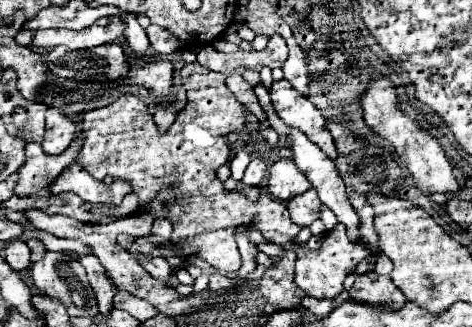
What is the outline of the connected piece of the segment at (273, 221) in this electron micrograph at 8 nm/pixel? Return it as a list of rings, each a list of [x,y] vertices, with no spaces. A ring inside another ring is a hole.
[[[198,62],[187,63],[180,70],[182,83],[186,89],[187,103],[175,118],[175,124],[167,134],[161,134],[147,114],[147,106],[139,95],[123,94],[117,97],[117,102],[99,110],[91,110],[81,114],[81,132],[85,134],[85,146],[77,156],[77,162],[89,170],[89,174],[97,180],[103,180],[111,174],[115,180],[133,182],[133,190],[139,198],[141,212],[157,218],[169,218],[173,222],[173,244],[181,246],[185,256],[199,256],[209,262],[219,272],[235,272],[239,270],[239,250],[233,238],[233,230],[237,226],[257,226],[267,242],[285,244],[291,242],[301,226],[293,224],[289,218],[287,206],[283,202],[275,202],[261,188],[259,202],[249,202],[239,192],[227,192],[223,182],[217,180],[215,170],[225,164],[230,158],[231,150],[227,144],[226,135],[231,132],[241,132],[247,126],[247,110],[235,100],[233,92],[225,84],[225,74],[211,72]]]

